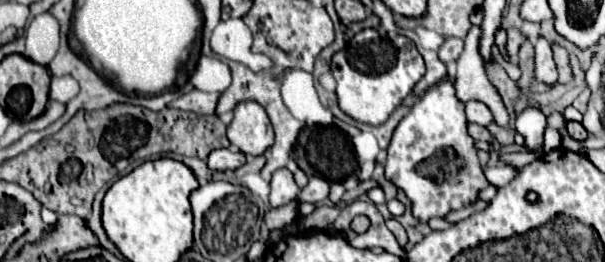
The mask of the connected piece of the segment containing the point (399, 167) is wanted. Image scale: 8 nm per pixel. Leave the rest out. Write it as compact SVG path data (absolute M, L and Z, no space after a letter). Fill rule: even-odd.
M441 82L441 84L437 84L437 86L433 86L433 88L431 88L431 90L427 90L427 92L425 92L425 96L421 96L421 98L419 98L419 102L417 102L417 104L415 104L415 106L413 106L413 108L411 108L411 110L409 110L409 114L407 114L407 116L405 116L405 118L403 118L403 120L401 120L401 122L399 122L399 126L397 126L397 128L395 128L395 132L393 132L393 138L391 138L391 144L389 144L389 148L387 148L387 162L385 162L385 176L387 176L387 178L389 178L389 180L391 180L391 182L393 182L393 184L395 184L395 186L397 186L397 188L401 188L401 190L403 190L403 192L405 192L405 194L407 194L407 198L409 198L409 200L411 200L411 202L413 202L413 216L415 216L415 218L417 218L417 220L419 220L419 222L427 222L427 220L429 220L429 218L433 218L433 216L445 216L445 214L447 214L447 212L451 212L451 210L461 210L461 208L463 208L463 206L465 206L465 204L473 204L473 202L477 202L477 192L479 192L479 190L481 190L481 188L485 188L485 186L489 186L489 182L487 182L487 180L485 180L485 174L483 174L483 168L481 168L481 166L479 166L479 160L477 160L477 150L475 150L475 148L473 148L473 138L471 138L471 136L469 136L469 134L467 134L467 118L465 118L465 104L461 104L461 102L459 102L459 100L457 100L457 96L455 96L455 86L453 86L453 84L451 84L451 82ZM437 150L455 150L455 156L457 156L457 158L459 158L459 162L467 162L467 166L463 166L463 170L455 170L455 166L443 166L443 174L437 174L437 176L431 176L431 178L427 178L427 176L429 176L429 174L435 174L435 172L437 172L437 170L439 170L439 168L441 168L441 164L443 164L443 162L451 162L451 160L453 160L453 154L451 154L451 152L443 152L443 154L437 154Z

